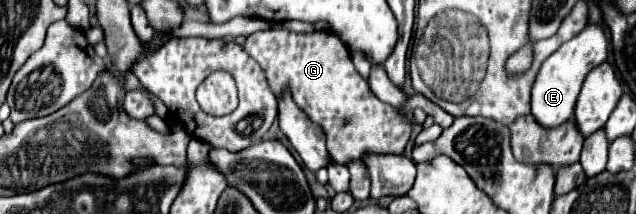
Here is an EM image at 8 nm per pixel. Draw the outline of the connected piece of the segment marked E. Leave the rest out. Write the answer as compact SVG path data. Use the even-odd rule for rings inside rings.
M586 25L582 33L578 33L574 39L566 41L556 53L552 53L540 67L534 87L532 87L532 115L534 119L546 127L554 129L558 125L564 125L574 115L576 97L582 89L582 83L586 75L596 69L596 65L602 65L608 57L608 41L598 25Z

